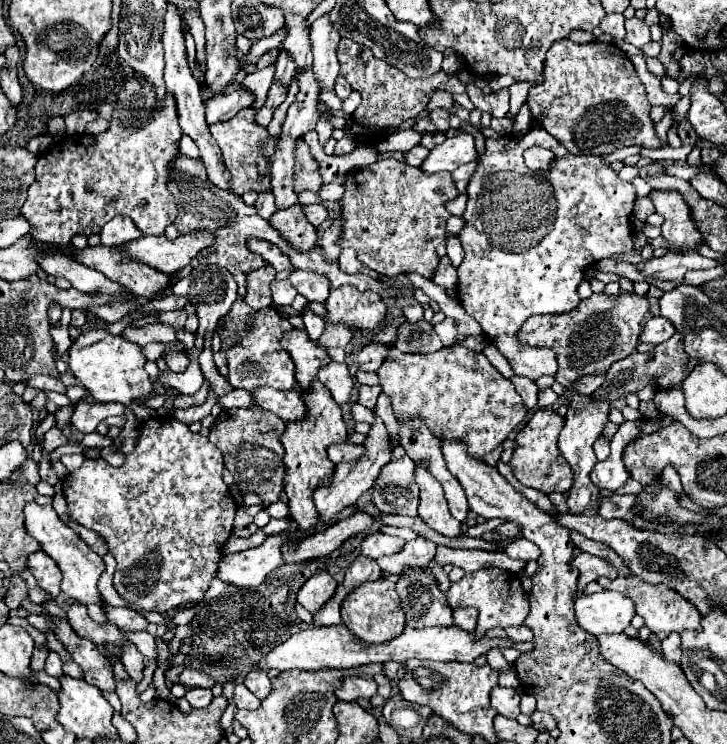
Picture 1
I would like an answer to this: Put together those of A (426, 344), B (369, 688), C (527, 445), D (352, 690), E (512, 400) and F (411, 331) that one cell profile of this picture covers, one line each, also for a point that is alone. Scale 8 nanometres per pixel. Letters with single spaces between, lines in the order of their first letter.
A F
B D
C
E

